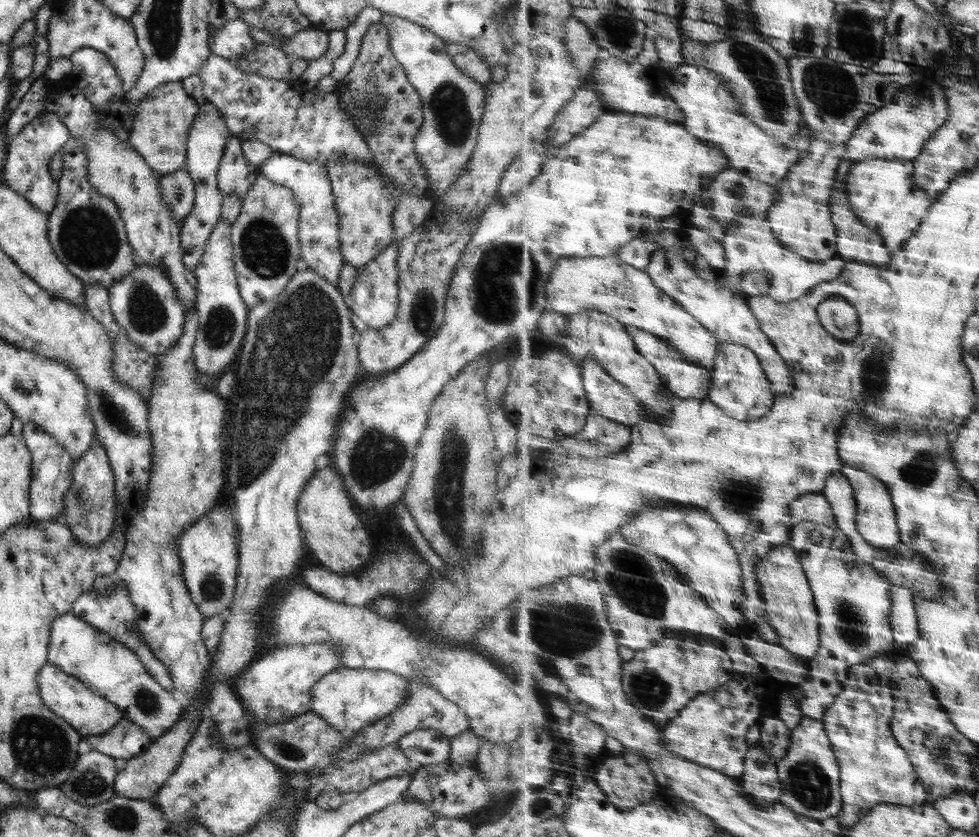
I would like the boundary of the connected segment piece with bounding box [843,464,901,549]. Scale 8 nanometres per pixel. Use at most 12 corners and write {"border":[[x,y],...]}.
{"border":[[846,464],[857,528],[873,547],[901,543],[897,506],[881,478]]}

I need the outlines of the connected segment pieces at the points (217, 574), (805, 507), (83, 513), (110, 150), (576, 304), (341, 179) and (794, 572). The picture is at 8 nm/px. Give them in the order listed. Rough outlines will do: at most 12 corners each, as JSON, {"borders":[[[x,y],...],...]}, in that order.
{"borders":[[[228,499],[176,540],[204,617],[236,591],[239,532]],[[814,493],[793,502],[789,518],[840,528],[830,499]],[[96,434],[73,461],[63,515],[98,548],[116,527],[114,471]],[[71,79],[49,82],[54,111],[84,141],[90,185],[118,205],[136,264],[166,270],[185,314],[196,275],[159,176]],[[562,257],[558,313],[604,312],[665,338],[715,373],[721,340],[652,275],[608,257]],[[326,164],[346,265],[390,245],[392,196],[376,168]],[[790,541],[758,565],[781,645],[814,659],[821,615]]]}

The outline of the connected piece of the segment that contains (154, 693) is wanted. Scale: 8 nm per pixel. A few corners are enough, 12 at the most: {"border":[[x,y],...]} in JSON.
{"border":[[74,615],[48,662],[118,707],[150,740],[186,708],[136,654]]}

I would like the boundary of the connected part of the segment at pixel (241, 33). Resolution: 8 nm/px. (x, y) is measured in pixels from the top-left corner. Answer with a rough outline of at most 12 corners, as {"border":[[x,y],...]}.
{"border":[[239,18],[209,35],[210,52],[236,60],[254,51]]}

